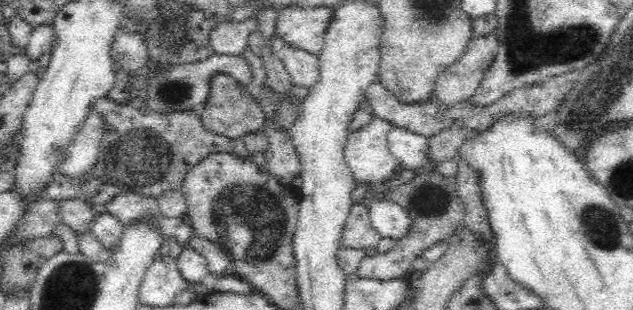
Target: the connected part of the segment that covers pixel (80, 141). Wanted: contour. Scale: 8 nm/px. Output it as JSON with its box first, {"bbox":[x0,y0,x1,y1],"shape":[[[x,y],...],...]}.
{"bbox":[60,107,102,185],"shape":[[[93,107],[86,122],[75,135],[71,147],[67,149],[67,155],[60,172],[67,176],[77,176],[77,178],[83,179],[84,185],[88,168],[96,162],[101,138],[102,119],[96,114]]]}

